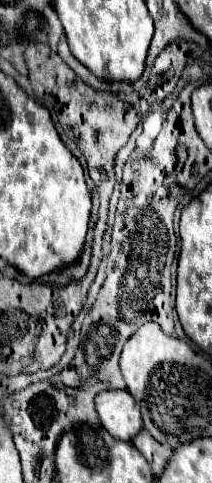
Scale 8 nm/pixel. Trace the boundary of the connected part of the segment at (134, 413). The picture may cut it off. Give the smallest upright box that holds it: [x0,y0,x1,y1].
[94,389,142,441]

